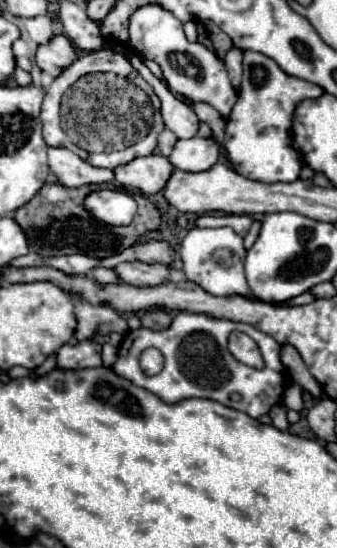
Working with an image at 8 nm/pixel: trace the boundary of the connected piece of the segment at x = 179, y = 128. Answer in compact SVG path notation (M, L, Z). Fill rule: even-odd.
M128 53L128 59L130 59L130 63L134 65L134 69L154 87L156 95L160 97L160 101L162 101L162 109L160 109L160 111L162 111L162 119L166 119L164 125L166 125L178 139L192 139L192 137L196 137L200 121L198 121L196 113L192 111L192 107L190 107L186 101L182 101L180 97L172 95L172 93L168 91L168 87L166 87L160 79L156 79L156 77L142 65L142 59L140 59L138 55Z

